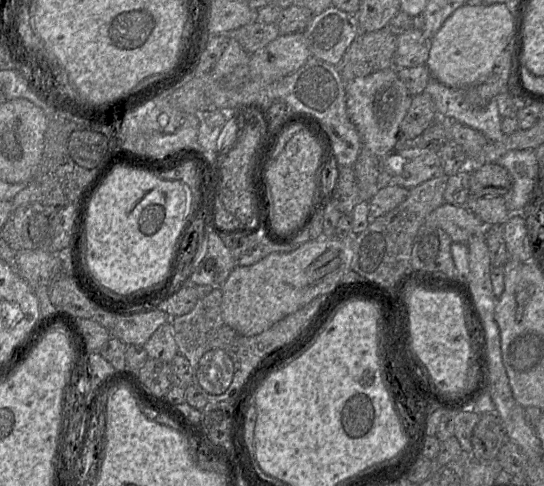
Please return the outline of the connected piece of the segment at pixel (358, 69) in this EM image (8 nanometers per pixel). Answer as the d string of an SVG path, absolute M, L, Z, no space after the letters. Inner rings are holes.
M387 29L360 31L337 66L345 83L393 67L396 38Z

